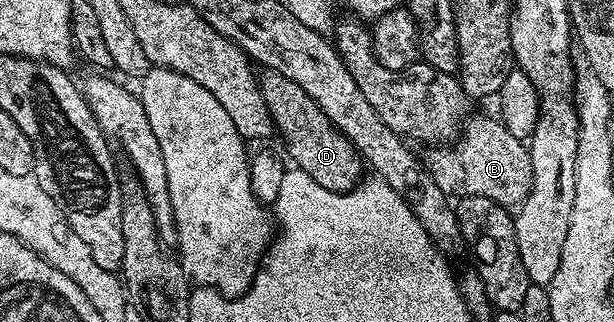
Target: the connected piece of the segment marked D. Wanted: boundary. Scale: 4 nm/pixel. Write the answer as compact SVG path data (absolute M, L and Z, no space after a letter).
M264 70L257 82L271 113L274 128L283 134L287 151L295 158L294 166L298 170L309 173L309 177L330 191L349 191L360 182L365 164L359 152L335 128L333 121L329 121L317 101L313 101L313 97L309 97L309 93L297 85L297 81L289 81L276 71Z

